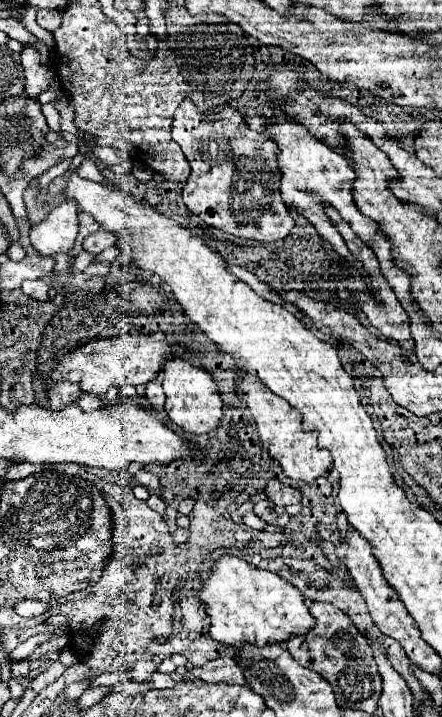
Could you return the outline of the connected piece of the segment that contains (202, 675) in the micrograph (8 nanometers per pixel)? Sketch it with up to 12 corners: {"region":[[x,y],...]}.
{"region":[[214,659],[192,675],[208,683],[246,685],[240,665]]}

